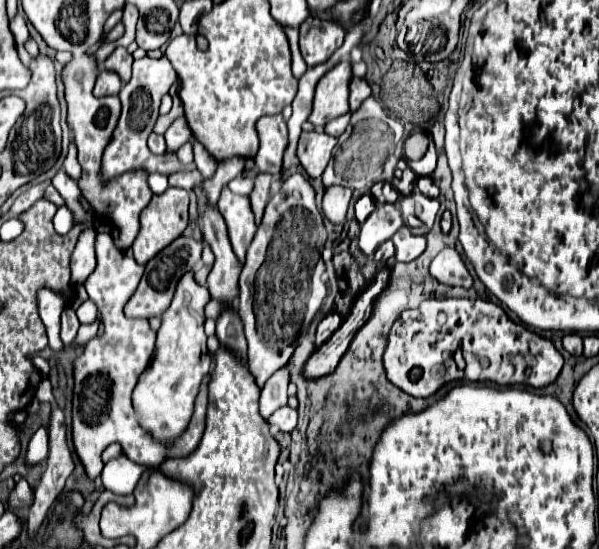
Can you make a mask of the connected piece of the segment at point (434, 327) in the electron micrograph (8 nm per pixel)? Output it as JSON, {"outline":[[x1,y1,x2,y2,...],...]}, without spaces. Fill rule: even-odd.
{"outline":[[480,298,426,300,414,310,404,310,390,330,388,346,384,352,384,368,388,380,414,398,428,398,436,394,444,384,454,380,544,388,558,378,562,366,564,358,554,348,552,340,542,338,522,324,512,322,500,306],[458,350,466,362,466,368,462,370,454,362,454,354],[412,368,422,370,416,382,410,380]]}

